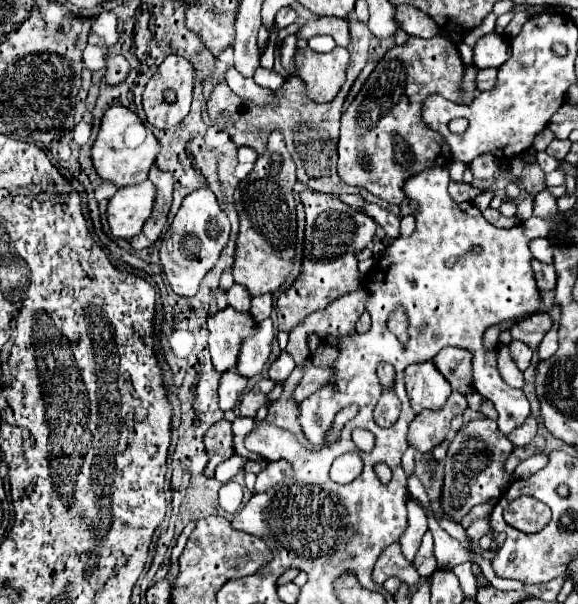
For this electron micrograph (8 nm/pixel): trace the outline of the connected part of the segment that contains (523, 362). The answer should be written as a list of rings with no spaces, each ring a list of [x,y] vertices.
[[[513,340],[513,342],[511,342],[511,356],[513,356],[513,360],[515,360],[517,368],[523,372],[523,370],[529,366],[529,362],[531,362],[533,350],[531,350],[529,346],[525,346],[523,342]]]

